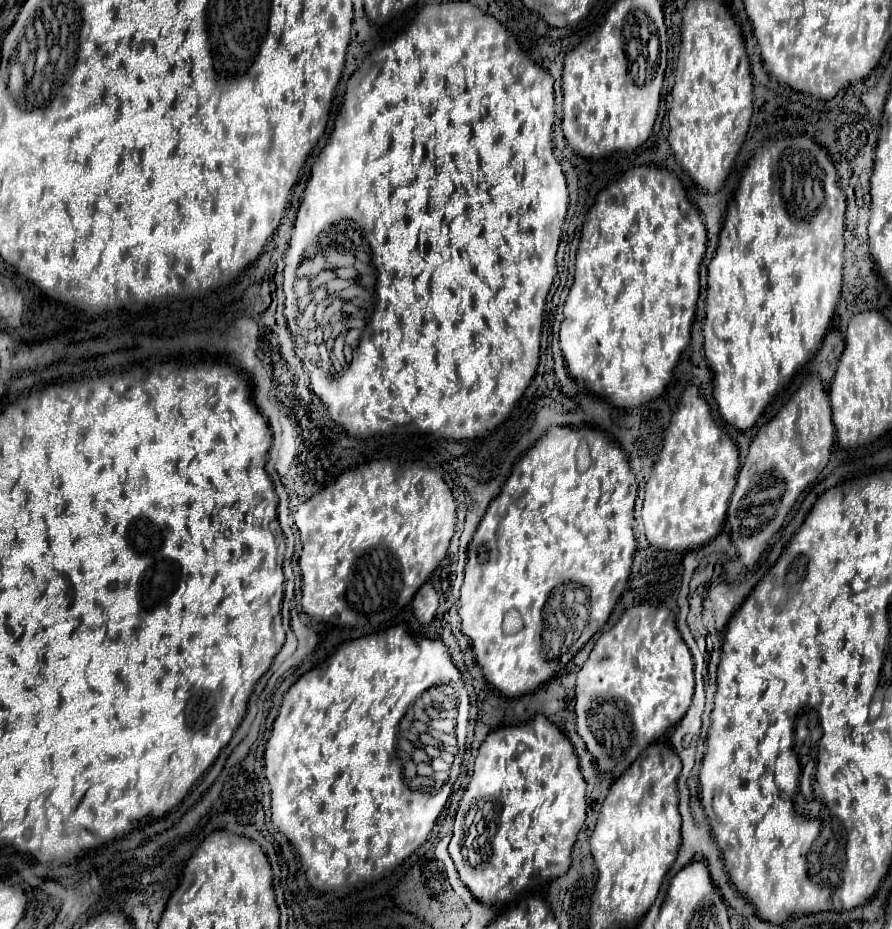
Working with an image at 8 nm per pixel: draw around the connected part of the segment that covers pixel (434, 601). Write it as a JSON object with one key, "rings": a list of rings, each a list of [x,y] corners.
{"rings":[[[424,583],[418,589],[418,593],[412,599],[412,609],[414,609],[414,615],[420,623],[432,621],[436,609],[438,609],[438,593],[434,591],[434,587],[430,583]]]}

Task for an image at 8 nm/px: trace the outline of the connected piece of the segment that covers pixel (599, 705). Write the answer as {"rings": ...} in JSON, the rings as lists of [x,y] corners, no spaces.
{"rings":[[[650,605],[628,607],[622,613],[622,617],[618,619],[618,623],[598,637],[590,657],[586,659],[586,663],[578,671],[578,681],[576,681],[576,727],[578,727],[578,735],[584,739],[586,749],[594,757],[598,769],[614,775],[614,779],[616,779],[618,775],[622,775],[630,767],[630,763],[644,751],[644,747],[648,747],[648,743],[654,743],[656,739],[660,739],[668,729],[672,729],[676,725],[676,721],[682,719],[688,703],[692,701],[692,691],[694,691],[694,661],[692,661],[692,653],[688,651],[678,627],[676,627],[674,613],[666,607],[650,607]]]}

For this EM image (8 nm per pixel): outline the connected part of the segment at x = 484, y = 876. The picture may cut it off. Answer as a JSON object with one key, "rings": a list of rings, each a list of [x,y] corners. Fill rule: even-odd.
{"rings":[[[534,719],[524,725],[516,725],[510,727],[503,727],[494,730],[486,737],[486,741],[480,745],[478,749],[478,755],[476,755],[476,761],[474,761],[474,771],[472,771],[472,777],[470,777],[470,783],[462,795],[464,803],[458,805],[458,811],[456,811],[456,817],[454,817],[454,835],[452,835],[452,841],[448,845],[448,851],[450,851],[450,857],[458,869],[458,875],[460,875],[460,881],[466,883],[466,887],[472,891],[472,895],[476,899],[480,899],[482,903],[488,903],[488,905],[494,905],[494,903],[506,903],[506,901],[512,901],[516,899],[528,885],[530,877],[534,873],[538,873],[540,877],[544,879],[556,879],[560,877],[562,873],[566,873],[566,869],[570,867],[570,853],[572,853],[572,847],[574,847],[574,841],[586,821],[586,797],[584,797],[584,791],[586,791],[586,781],[580,773],[580,765],[578,765],[578,757],[574,753],[574,747],[570,745],[570,741],[566,739],[566,735],[552,723],[544,721],[544,719]],[[488,795],[496,795],[496,799],[500,799],[500,803],[476,803],[476,799],[488,799]]]}

